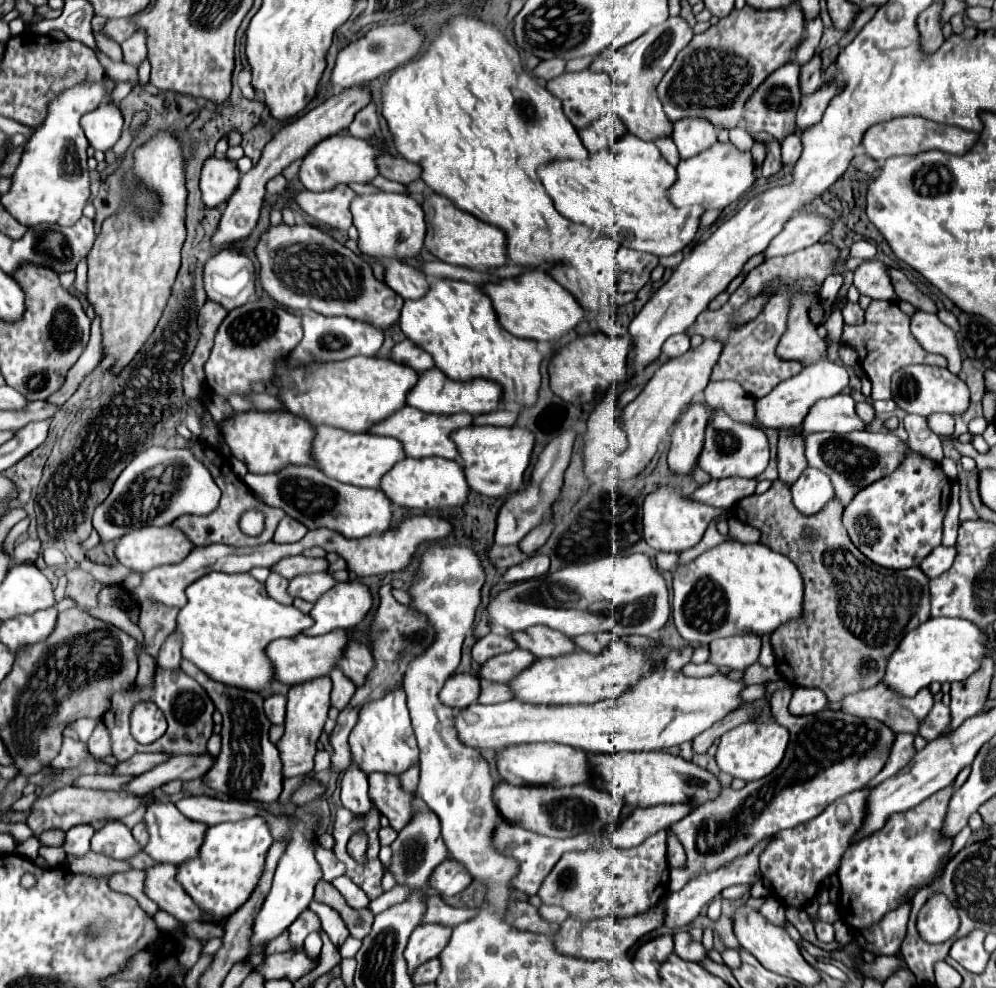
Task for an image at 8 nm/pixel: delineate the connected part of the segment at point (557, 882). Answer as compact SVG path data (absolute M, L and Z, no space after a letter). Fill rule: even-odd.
M657 832L655 836L649 836L643 844L635 848L601 848L601 850L583 850L583 852L565 852L561 860L553 866L549 876L545 878L539 898L543 904L551 906L561 906L565 908L573 918L581 920L591 920L597 918L599 914L603 916L635 916L641 912L647 912L651 906L655 906L669 890L669 864L667 864L667 832Z

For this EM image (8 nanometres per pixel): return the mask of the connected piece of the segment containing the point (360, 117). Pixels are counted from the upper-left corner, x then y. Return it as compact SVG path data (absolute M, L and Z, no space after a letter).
M371 102L363 110L357 112L355 120L349 124L349 132L355 138L369 138L379 132L379 122L377 122L377 106Z

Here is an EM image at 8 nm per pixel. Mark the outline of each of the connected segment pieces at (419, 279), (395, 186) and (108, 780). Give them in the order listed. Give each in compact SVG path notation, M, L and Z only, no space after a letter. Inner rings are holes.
M391 262L385 270L385 282L389 288L393 288L403 300L417 300L429 290L429 282L423 272L403 264L403 262Z
M380 174L375 177L374 180L370 182L371 185L375 185L375 187L379 189L383 189L386 192L397 192L407 194L407 187L401 183L387 180L383 178Z
M95 774L95 776L77 778L75 786L81 786L81 788L87 786L87 788L97 788L97 790L119 790L119 788L127 786L127 782L131 782L131 780L133 780L131 776L115 776L115 774L99 776L99 774Z

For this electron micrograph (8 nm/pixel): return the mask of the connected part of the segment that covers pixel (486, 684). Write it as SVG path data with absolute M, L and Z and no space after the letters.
M481 680L481 696L479 696L477 702L481 702L481 704L497 704L497 702L505 702L505 700L511 700L511 698L513 698L513 692L511 692L509 684Z

